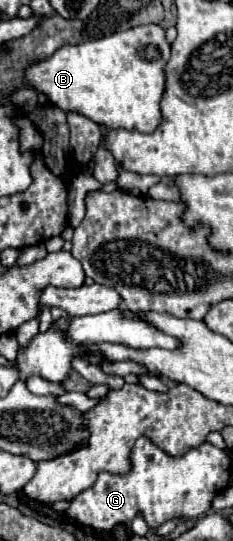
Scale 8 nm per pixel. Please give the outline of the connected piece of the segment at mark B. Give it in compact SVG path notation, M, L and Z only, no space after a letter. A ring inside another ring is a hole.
M143 24L103 40L63 46L49 60L31 66L27 78L35 90L47 94L63 112L79 112L111 130L123 128L151 134L163 122L161 98L165 92L167 58L171 58L171 44L165 38L165 28ZM147 46L155 46L161 56L147 56Z

